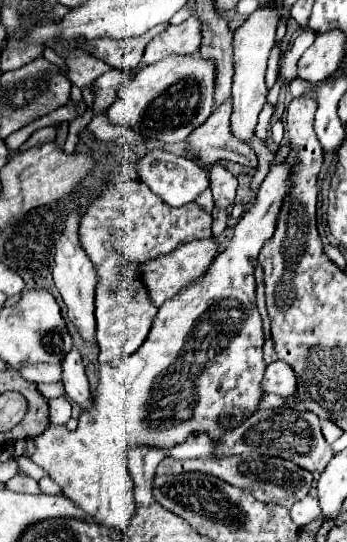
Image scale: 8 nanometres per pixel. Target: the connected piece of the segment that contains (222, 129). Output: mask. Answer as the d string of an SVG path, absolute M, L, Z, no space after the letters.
M227 98L217 106L211 118L207 118L207 122L203 122L203 126L199 126L191 138L187 138L189 152L199 156L205 164L226 158L239 164L257 166L255 152L245 142L235 138L235 134L231 134L231 106L233 98Z

